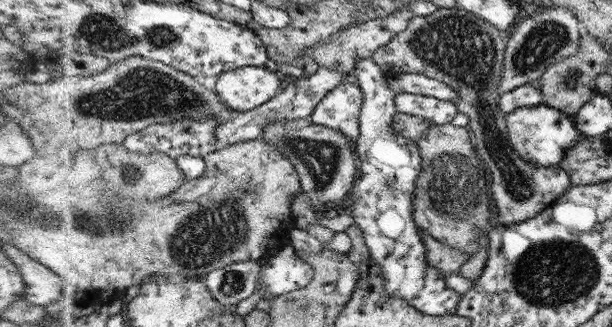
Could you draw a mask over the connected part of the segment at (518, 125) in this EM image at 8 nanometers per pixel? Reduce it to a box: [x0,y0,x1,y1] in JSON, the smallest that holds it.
[506,104,589,166]

